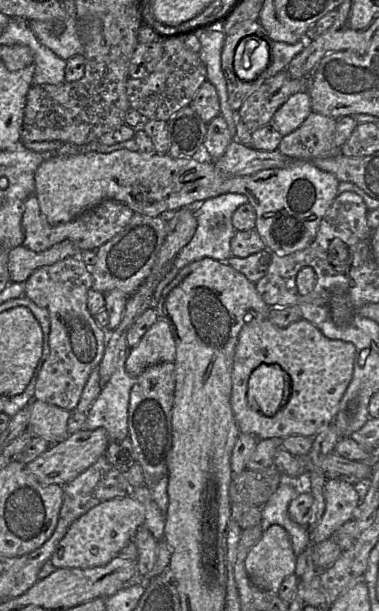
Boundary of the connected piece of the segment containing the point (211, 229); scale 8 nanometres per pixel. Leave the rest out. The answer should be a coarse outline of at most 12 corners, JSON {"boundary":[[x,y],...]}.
{"boundary":[[225,193],[192,208],[195,234],[156,286],[151,308],[186,265],[203,258],[225,262],[237,232],[232,215],[248,202]]}

